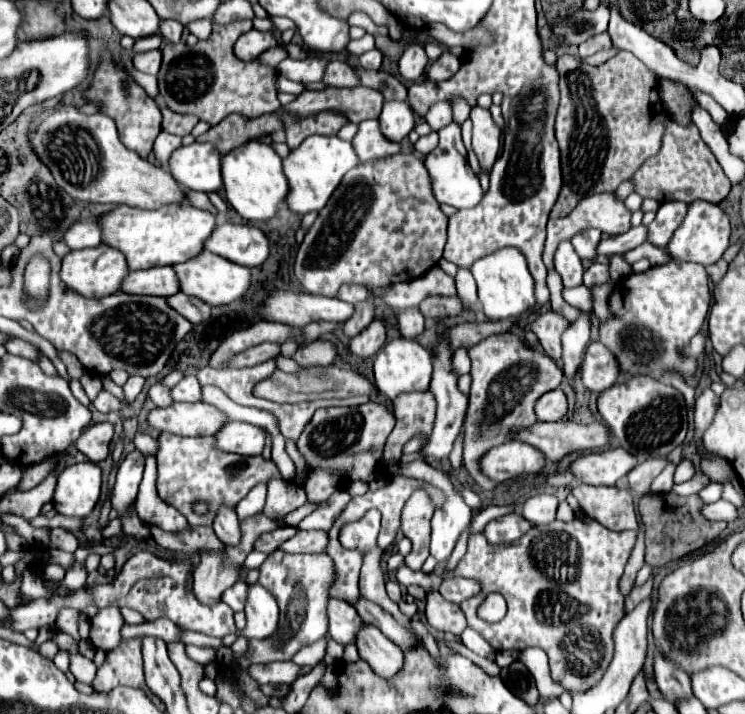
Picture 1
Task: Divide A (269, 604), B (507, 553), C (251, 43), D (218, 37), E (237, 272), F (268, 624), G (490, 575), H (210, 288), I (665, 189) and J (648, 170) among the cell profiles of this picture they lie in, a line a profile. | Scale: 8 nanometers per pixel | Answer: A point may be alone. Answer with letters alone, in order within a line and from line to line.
A F
B G
C
D
E H
I J

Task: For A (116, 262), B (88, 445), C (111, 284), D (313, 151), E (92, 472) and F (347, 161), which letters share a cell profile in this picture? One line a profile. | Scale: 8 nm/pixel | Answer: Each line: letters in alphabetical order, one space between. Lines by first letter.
A C
B
D F
E

